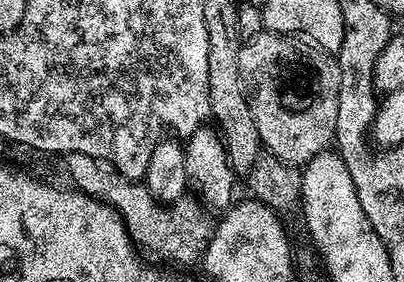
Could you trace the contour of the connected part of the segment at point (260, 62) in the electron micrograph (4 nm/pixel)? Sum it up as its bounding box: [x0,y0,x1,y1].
[239,32,341,167]

